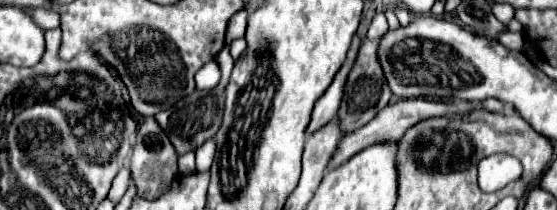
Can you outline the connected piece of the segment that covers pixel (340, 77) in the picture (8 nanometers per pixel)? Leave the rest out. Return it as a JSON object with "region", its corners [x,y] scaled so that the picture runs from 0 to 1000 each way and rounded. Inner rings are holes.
{"region":[[[636,181],[632,219],[625,238],[625,276],[621,276],[618,314],[600,362],[600,390],[592,400],[592,419],[567,486],[567,505],[560,524],[560,571],[557,571],[553,610],[549,610],[549,638],[560,638],[564,619],[571,619],[571,600],[585,600],[585,581],[592,581],[592,562],[603,562],[603,533],[607,533],[607,505],[610,505],[610,467],[614,467],[614,419],[618,419],[618,390],[621,390],[621,362],[625,362],[632,305],[636,305],[636,276],[643,257],[643,219],[646,219],[646,181]]]}

